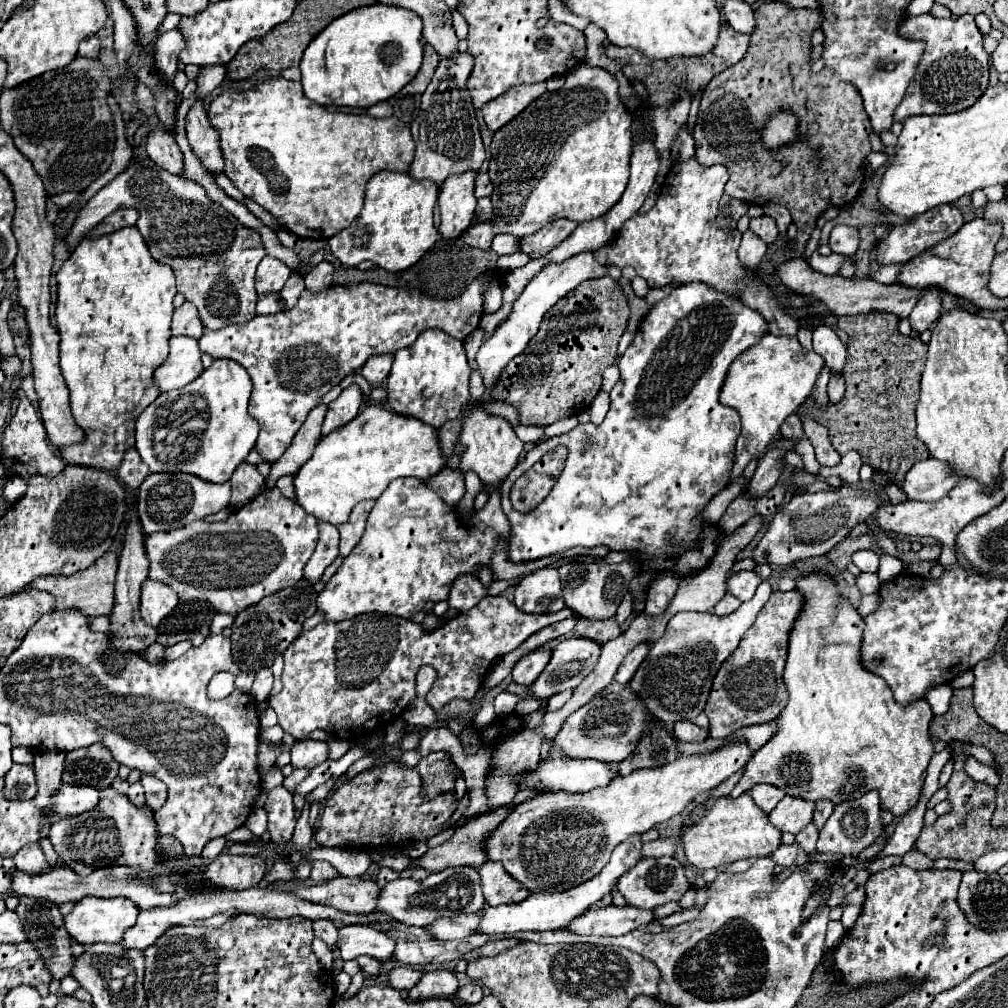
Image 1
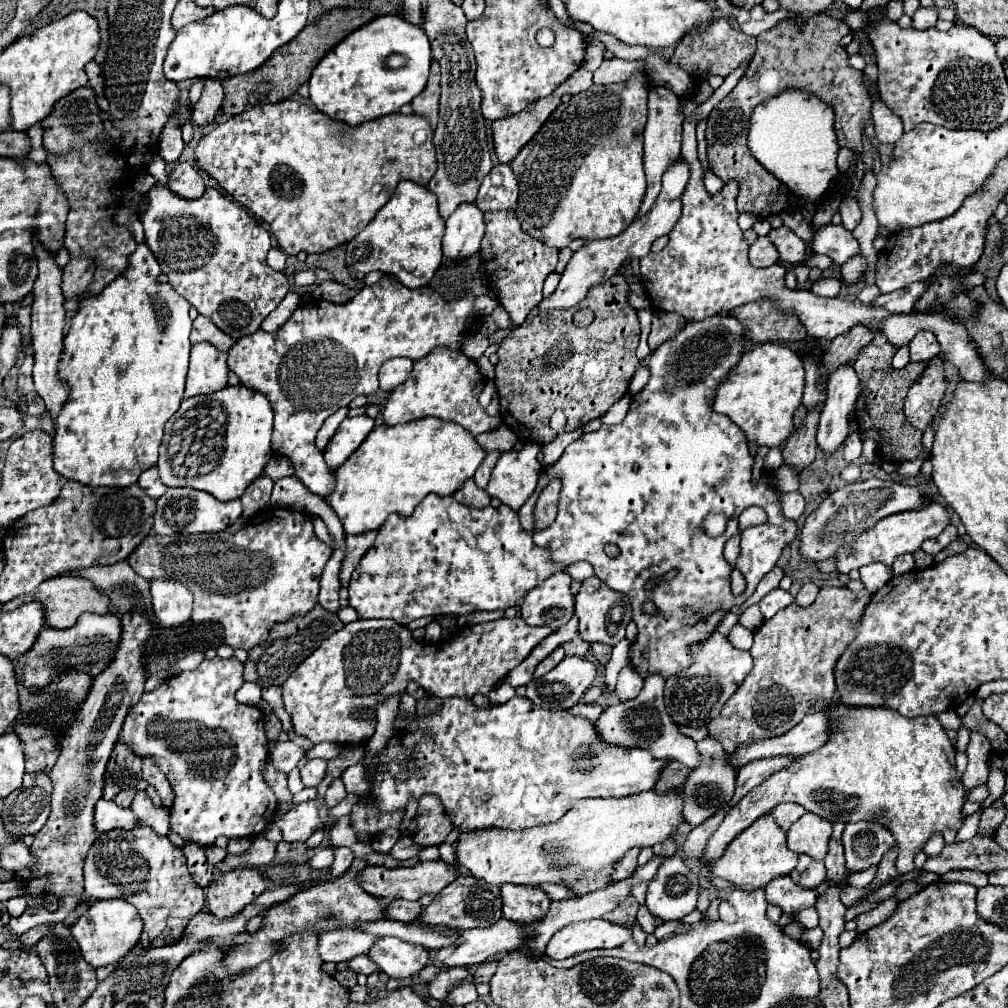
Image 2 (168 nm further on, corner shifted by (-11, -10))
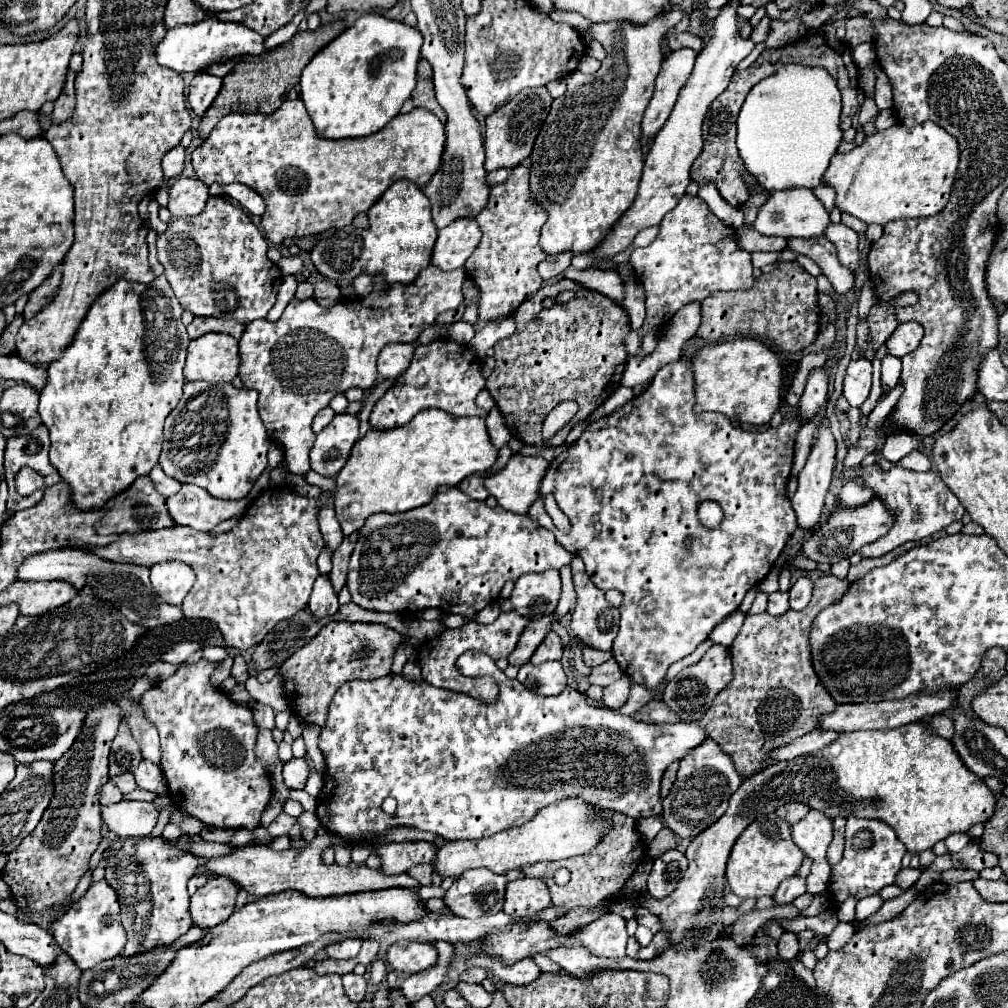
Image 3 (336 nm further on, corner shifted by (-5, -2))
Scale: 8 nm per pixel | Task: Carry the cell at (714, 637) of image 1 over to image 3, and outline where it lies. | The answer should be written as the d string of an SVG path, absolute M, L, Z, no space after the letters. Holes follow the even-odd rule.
M712 646L698 664L684 668L674 680L668 682L662 700L670 706L670 710L682 722L694 722L706 714L706 710L712 706L712 700L716 698L716 694L730 684L730 678L732 678L732 662L730 662L728 648Z

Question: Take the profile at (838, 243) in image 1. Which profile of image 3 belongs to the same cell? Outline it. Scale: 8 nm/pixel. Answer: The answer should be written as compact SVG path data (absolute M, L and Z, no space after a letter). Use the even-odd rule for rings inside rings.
M790 188L776 190L770 198L760 206L758 216L754 220L754 228L764 236L784 236L784 238L816 238L824 234L826 224L830 222L828 212L820 204L820 200L806 188Z

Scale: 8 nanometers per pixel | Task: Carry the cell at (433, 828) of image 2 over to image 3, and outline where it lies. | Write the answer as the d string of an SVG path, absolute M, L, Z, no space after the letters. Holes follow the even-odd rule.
M402 842L402 844L382 844L374 848L380 858L380 870L384 874L404 874L412 866L430 864L436 854L432 842Z

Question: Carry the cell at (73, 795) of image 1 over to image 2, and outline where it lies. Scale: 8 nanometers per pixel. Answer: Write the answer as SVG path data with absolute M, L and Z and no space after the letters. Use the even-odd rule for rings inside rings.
M98 800L94 808L94 828L98 832L108 832L114 828L124 828L130 830L132 826L140 824L138 818L132 814L128 808L116 806L112 800Z

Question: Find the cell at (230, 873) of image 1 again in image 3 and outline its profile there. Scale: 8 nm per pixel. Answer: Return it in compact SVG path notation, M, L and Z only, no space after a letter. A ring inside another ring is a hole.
M208 878L206 886L190 898L192 926L214 928L224 922L232 912L238 896L238 886L228 878Z

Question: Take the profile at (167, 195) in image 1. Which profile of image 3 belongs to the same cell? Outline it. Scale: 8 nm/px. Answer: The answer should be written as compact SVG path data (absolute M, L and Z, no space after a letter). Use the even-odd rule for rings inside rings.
M210 196L206 210L198 218L172 218L168 232L158 236L156 246L158 260L166 270L166 278L180 300L180 306L190 310L194 316L214 316L248 324L256 318L266 318L268 310L276 302L276 294L282 284L282 272L274 262L268 260L268 244L248 214L230 204L226 198Z

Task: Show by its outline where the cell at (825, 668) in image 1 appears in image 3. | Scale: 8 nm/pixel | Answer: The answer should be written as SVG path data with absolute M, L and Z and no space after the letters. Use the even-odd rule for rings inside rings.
M922 719L902 726L902 728L898 728L898 730L874 730L874 734L868 734L868 732L840 734L838 740L834 740L832 744L828 744L826 748L822 748L820 752L816 752L816 754L812 754L812 756L798 756L798 758L794 758L794 760L786 760L786 762L778 762L778 764L774 764L774 766L768 766L766 770L758 772L754 778L746 778L746 780L742 782L742 786L732 794L730 806L728 806L728 810L724 812L724 816L722 816L714 826L710 826L710 830L704 830L702 834L698 834L698 838L692 840L692 844L690 844L688 850L684 852L686 858L688 858L688 870L686 870L684 878L678 882L678 888L662 900L656 900L656 898L652 898L648 892L642 892L638 904L644 906L644 908L648 908L650 914L654 914L654 916L660 918L660 922L662 922L662 932L668 934L668 946L674 948L674 950L698 948L698 946L704 946L706 942L712 942L712 940L716 940L718 936L722 936L722 934L724 934L724 922L722 922L722 906L724 906L724 900L722 900L722 898L724 898L724 888L726 888L726 876L724 876L724 872L726 872L726 862L728 862L730 850L732 850L734 842L738 840L738 834L742 834L742 832L746 830L746 826L750 826L758 816L762 816L762 812L764 812L764 814L776 812L782 804L788 804L788 802L802 802L802 804L808 804L810 808L824 812L828 818L836 818L836 816L846 816L846 818L848 818L848 816L878 818L878 820L882 820L882 822L886 822L886 824L890 824L890 826L894 828L894 832L896 832L898 838L904 842L904 846L906 846L906 850L908 850L910 854L920 854L920 852L924 852L924 850L930 850L930 848L934 848L936 842L946 840L946 838L948 838L950 834L954 834L954 832L968 832L974 824L988 822L988 820L994 816L994 812L996 812L996 796L988 790L988 786L984 784L984 778L978 778L976 774L972 774L970 770L966 770L964 762L958 758L956 750L952 750L952 748L954 748L954 746L952 746L950 740L940 738L940 736L932 736L932 734L928 732L926 720Z

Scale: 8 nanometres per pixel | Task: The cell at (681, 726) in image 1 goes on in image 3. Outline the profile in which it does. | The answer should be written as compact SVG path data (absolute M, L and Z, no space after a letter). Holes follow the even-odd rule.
M708 738L706 742L702 742L702 746L698 746L698 750L690 750L690 754L686 754L680 760L678 778L670 794L662 800L662 820L676 836L692 840L726 812L730 796L738 790L740 784L742 778L738 778L738 772L734 770L730 756L722 754L720 746Z

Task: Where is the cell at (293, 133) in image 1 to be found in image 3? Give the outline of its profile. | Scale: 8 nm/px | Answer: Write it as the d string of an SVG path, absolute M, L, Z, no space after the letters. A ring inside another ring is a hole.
M284 100L282 106L270 114L228 114L222 118L210 138L192 152L192 166L196 178L204 184L214 182L242 182L264 198L266 210L262 214L264 236L282 244L286 238L302 238L324 232L328 228L342 228L352 224L358 212L368 212L370 206L396 182L410 180L420 188L426 186L440 166L446 144L444 124L426 108L414 108L408 114L394 116L380 132L352 140L324 140L314 134L314 126L306 114L302 100Z

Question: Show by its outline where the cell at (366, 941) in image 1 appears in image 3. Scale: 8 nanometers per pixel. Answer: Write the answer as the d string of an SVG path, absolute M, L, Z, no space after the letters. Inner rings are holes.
M406 940L406 942L392 944L386 958L388 958L392 970L418 974L418 972L428 970L430 966L436 966L438 952L430 942Z

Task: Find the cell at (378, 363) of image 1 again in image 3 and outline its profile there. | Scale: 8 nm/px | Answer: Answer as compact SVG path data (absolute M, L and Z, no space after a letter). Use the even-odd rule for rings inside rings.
M414 342L414 344L386 344L378 356L378 374L382 378L392 378L392 376L402 374L410 364L416 346L420 346L420 344L418 342Z

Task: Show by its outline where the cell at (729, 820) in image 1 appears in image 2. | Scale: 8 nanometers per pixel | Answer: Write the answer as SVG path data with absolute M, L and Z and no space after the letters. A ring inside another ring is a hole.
M764 814L726 846L724 854L710 864L710 872L712 876L730 880L744 890L754 890L756 886L768 884L776 876L788 876L796 868L796 862L798 854L788 850L786 832L776 826L770 814Z

